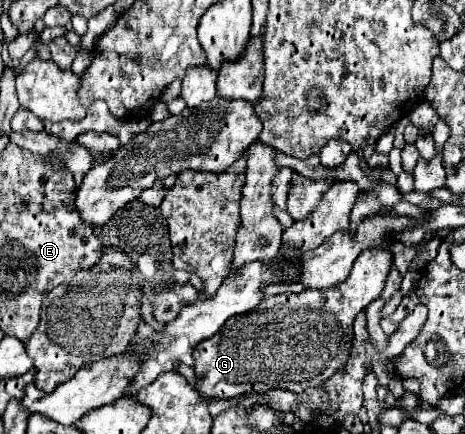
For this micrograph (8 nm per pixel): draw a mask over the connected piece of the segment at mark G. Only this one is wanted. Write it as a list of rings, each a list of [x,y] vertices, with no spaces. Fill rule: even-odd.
[[[365,250],[353,264],[351,274],[341,286],[329,290],[303,290],[301,294],[277,294],[265,298],[257,310],[229,318],[221,330],[195,346],[195,390],[205,400],[229,400],[251,392],[269,392],[275,388],[303,392],[305,388],[321,386],[349,360],[351,340],[353,340],[353,320],[367,308],[369,302],[377,300],[383,292],[393,254],[389,250]]]

